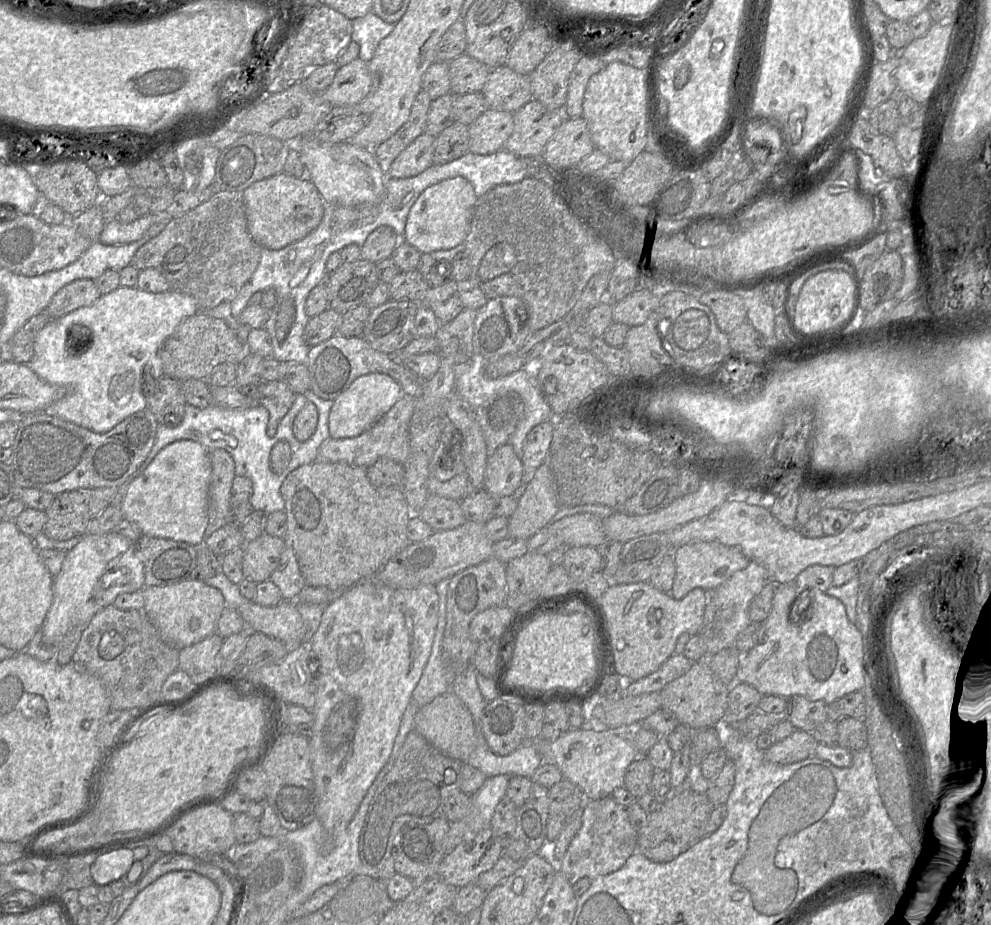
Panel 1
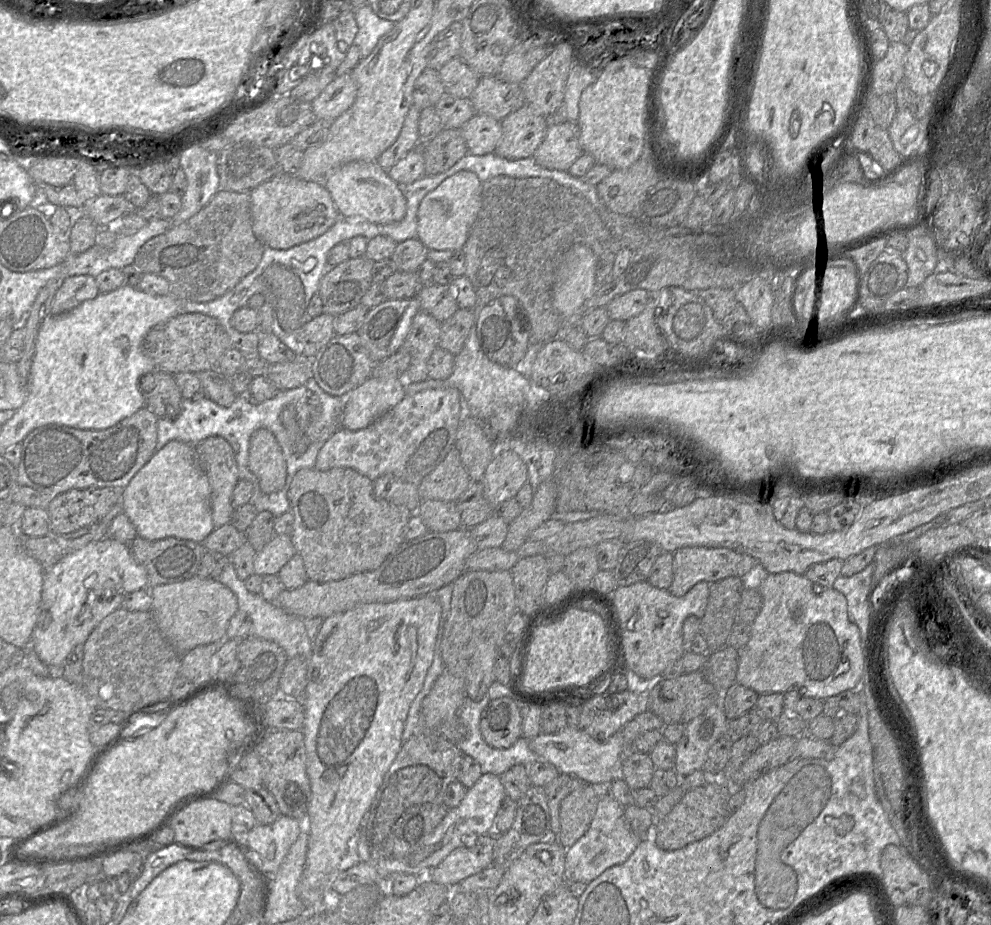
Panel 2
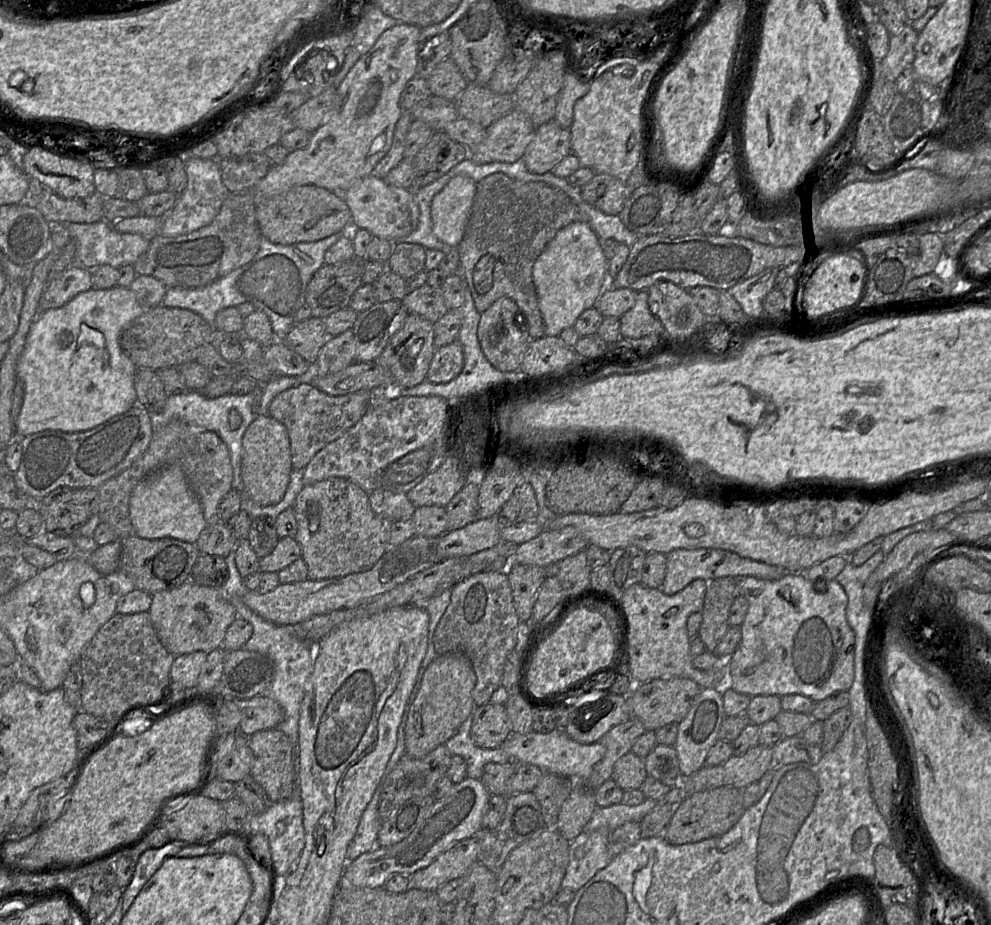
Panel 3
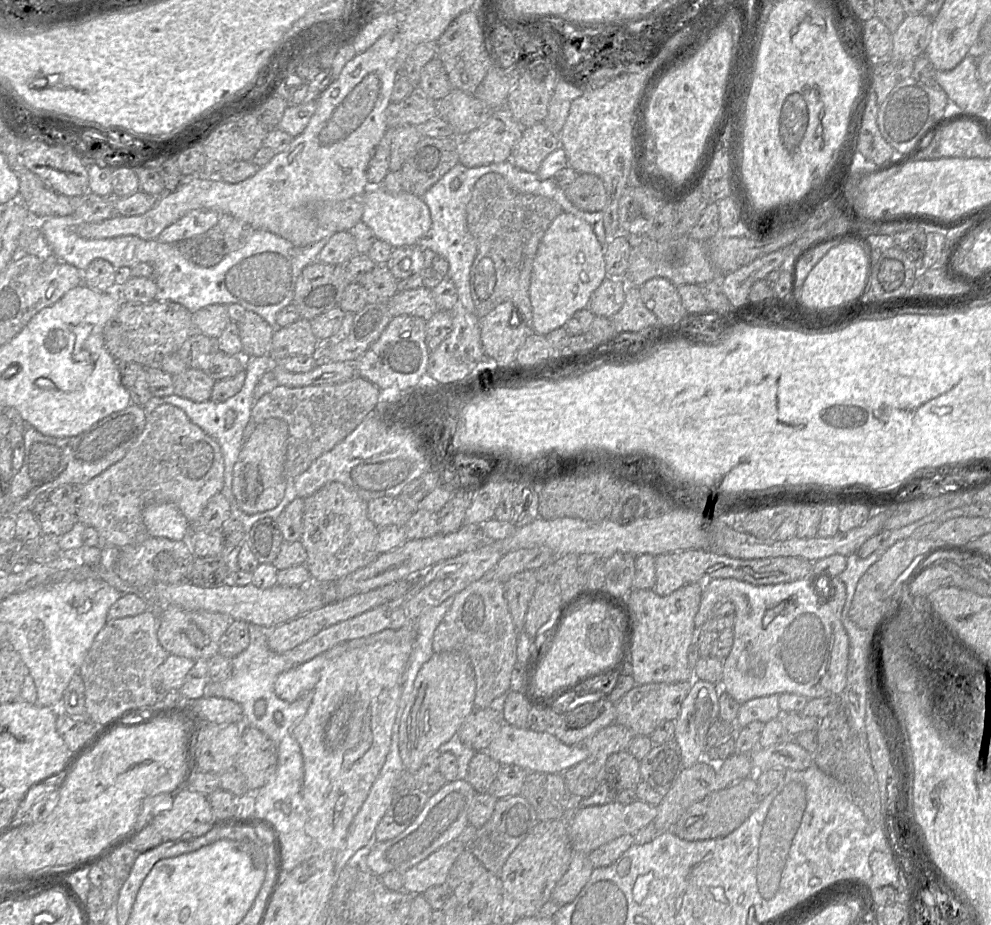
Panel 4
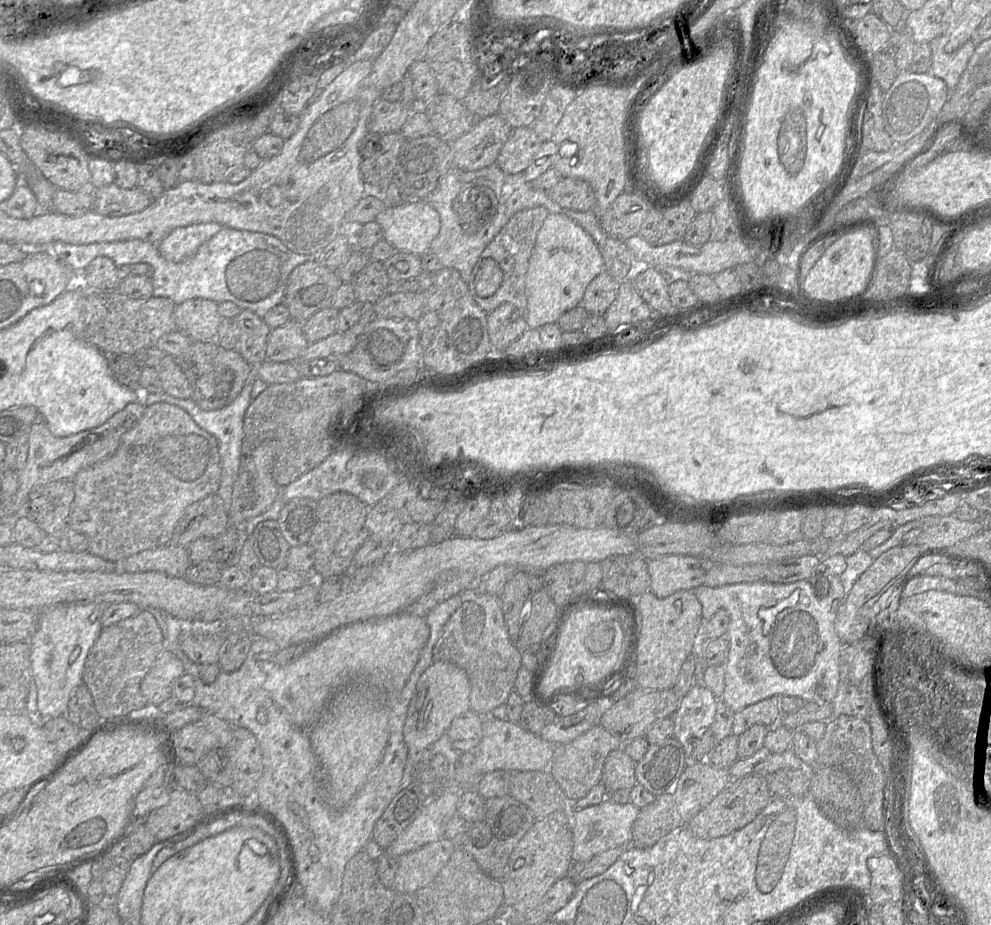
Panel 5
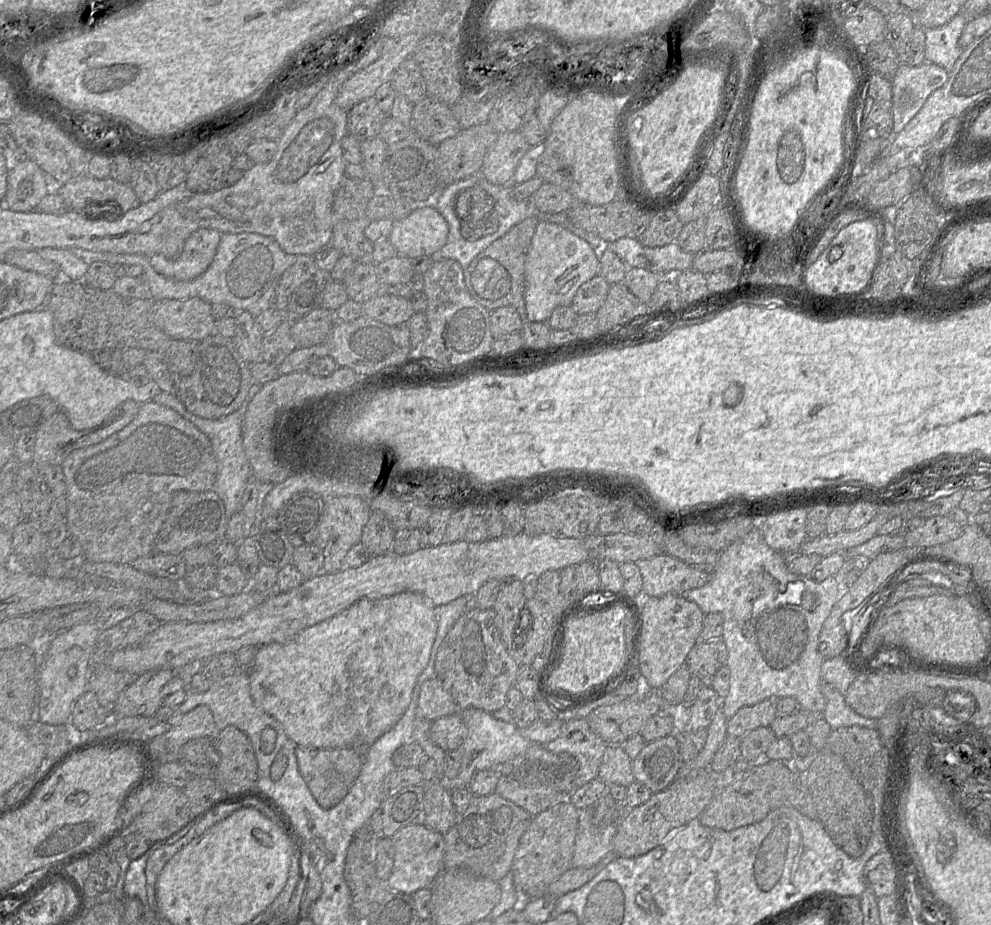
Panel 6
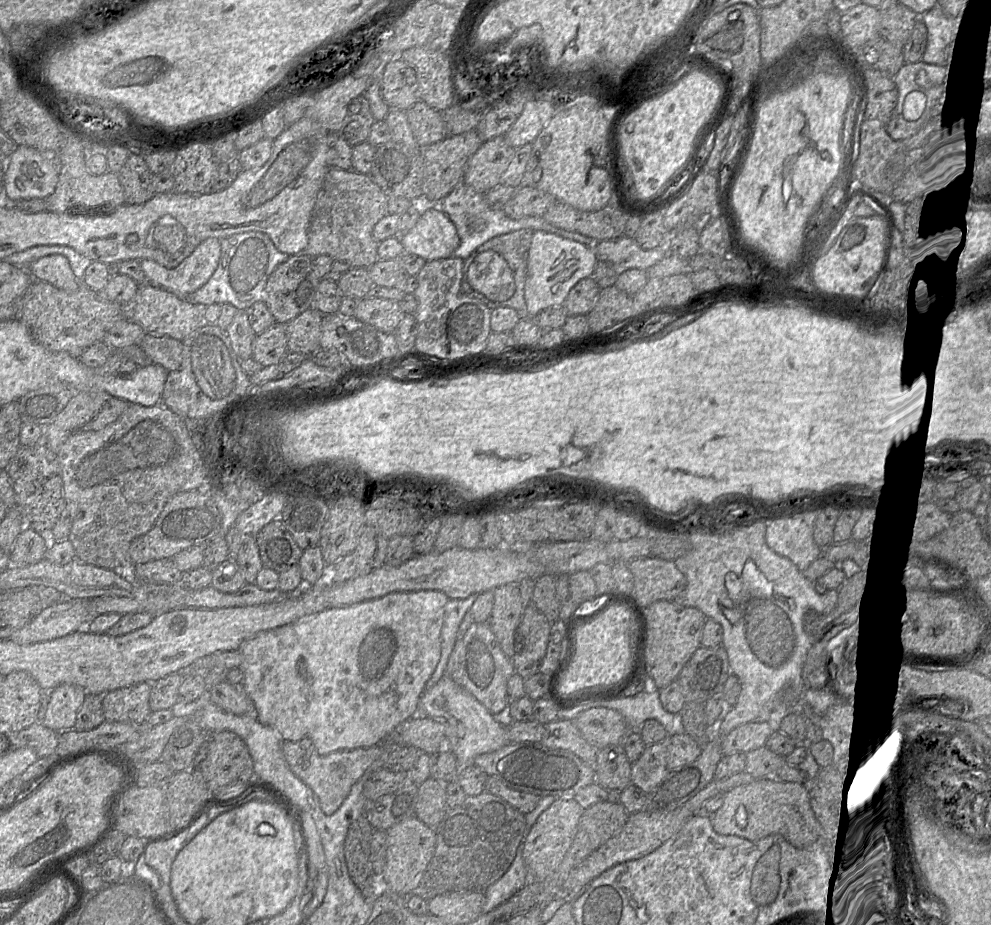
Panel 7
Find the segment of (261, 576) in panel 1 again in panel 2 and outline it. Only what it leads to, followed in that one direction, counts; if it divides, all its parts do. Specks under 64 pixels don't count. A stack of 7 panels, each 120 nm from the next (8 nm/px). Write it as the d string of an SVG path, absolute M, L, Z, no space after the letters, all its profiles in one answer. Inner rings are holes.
M275 535L254 558L254 574L278 575L281 568L296 554L290 535Z

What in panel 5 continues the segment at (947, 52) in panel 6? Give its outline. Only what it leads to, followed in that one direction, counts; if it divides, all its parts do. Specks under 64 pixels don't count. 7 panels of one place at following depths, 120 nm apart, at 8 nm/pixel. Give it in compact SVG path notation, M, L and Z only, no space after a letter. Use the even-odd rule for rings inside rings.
M945 32L931 40L929 45L932 52L930 73L935 77L942 79L946 83L950 93L950 91L954 90L956 87L961 74L966 68L966 65L975 50L975 45L970 39L956 51L947 53L945 51Z

